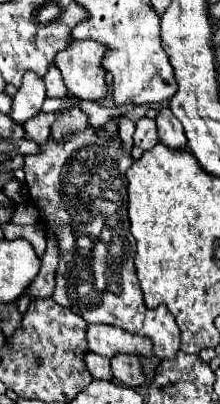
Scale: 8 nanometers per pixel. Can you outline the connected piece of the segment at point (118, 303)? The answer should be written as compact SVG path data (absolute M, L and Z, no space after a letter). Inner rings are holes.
M86 127L62 141L48 137L38 153L24 155L26 187L42 225L54 233L60 249L52 299L88 323L116 325L132 335L144 335L152 339L154 357L172 359L180 349L180 329L166 307L144 307L136 279L136 239L130 233L126 193L126 171L132 163L134 157L122 151L118 133L100 137ZM96 151L104 151L104 179L96 175Z

